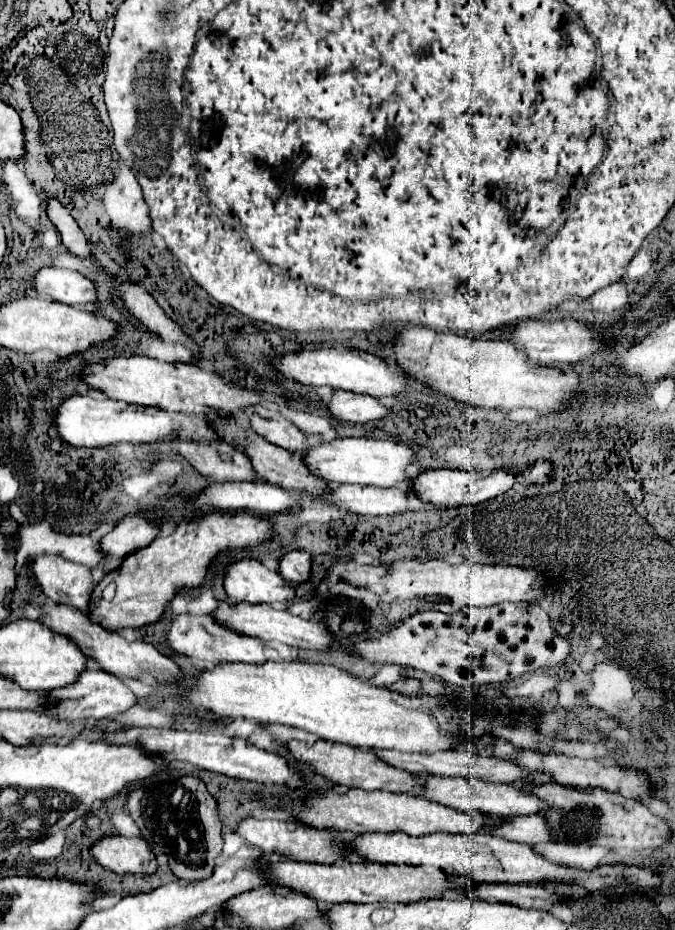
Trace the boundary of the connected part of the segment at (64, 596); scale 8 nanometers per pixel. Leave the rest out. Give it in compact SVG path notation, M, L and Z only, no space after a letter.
M36 555L30 565L36 583L54 603L66 603L80 611L88 611L88 599L94 589L90 569L72 563L60 555Z

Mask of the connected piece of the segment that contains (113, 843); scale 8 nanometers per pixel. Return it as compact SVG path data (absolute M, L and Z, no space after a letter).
M108 835L90 847L90 855L98 865L114 873L154 873L156 859L148 843L140 837Z

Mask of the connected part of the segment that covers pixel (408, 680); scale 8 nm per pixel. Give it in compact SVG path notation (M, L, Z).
M402 677L398 679L396 683L392 685L386 685L390 691L398 691L400 695L406 695L406 697L420 697L420 695L426 695L424 689L422 689L422 681L418 679L412 679L412 677Z

